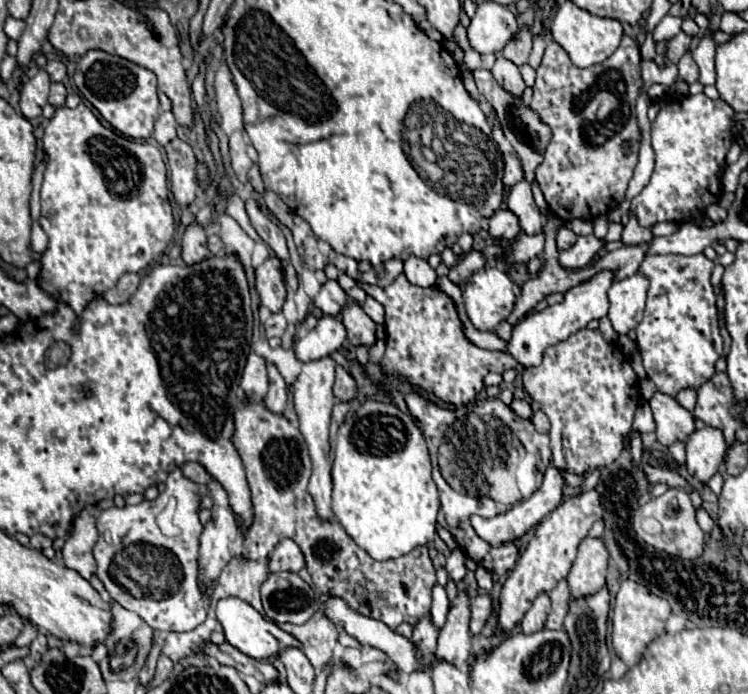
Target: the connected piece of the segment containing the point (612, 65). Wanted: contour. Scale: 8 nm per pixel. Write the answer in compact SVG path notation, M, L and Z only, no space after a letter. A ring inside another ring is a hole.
M625 35L611 57L587 69L575 67L561 45L551 41L545 49L533 85L531 107L553 129L543 165L537 167L537 183L549 209L563 221L595 219L607 215L611 203L625 199L639 151L639 127L635 101L639 97L639 45ZM625 141L635 141L635 151L625 151Z

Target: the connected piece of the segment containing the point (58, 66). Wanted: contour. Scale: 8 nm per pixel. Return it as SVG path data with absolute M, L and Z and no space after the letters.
M49 61L45 71L49 73L51 81L63 81L67 77L67 69L65 69L65 65L61 61Z

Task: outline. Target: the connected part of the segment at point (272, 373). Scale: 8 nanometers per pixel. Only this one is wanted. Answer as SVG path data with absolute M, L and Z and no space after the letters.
M267 363L267 371L269 371L269 393L265 397L265 405L273 413L283 413L287 403L287 383L273 363Z

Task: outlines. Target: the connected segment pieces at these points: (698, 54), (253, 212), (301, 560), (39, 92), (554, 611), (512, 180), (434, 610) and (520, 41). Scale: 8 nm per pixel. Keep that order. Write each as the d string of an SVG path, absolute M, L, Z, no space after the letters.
M709 33L703 35L703 39L699 41L697 49L692 50L692 57L696 64L699 66L699 82L706 85L714 85L716 81L715 73L715 41Z
M251 197L245 203L245 209L247 209L247 215L251 219L251 225L255 227L255 231L259 233L259 237L275 251L275 255L279 259L289 259L287 245L285 245L285 237L283 237L279 225L269 215L265 215L265 211L259 205L259 201Z
M281 539L273 553L269 555L269 571L291 571L291 573L299 573L299 569L305 567L305 557L301 553L301 549L295 545L295 541L291 539Z
M43 69L37 71L35 77L31 77L19 91L19 107L21 107L21 113L27 117L27 119L33 119L33 117L39 117L41 115L41 109L47 105L47 95L49 95L49 77Z
M559 581L557 587L549 593L551 599L551 613L549 619L545 623L547 629L563 629L563 619L567 615L569 609L569 601L571 601L571 593L569 593L569 585L567 581Z
M507 151L503 153L503 161L505 161L505 177L503 177L503 183L507 187L519 183L521 179L525 179L525 171L523 171L523 163L519 159L519 155L515 155L513 151Z
M435 585L435 589L433 589L433 607L431 607L431 621L433 621L437 631L445 625L447 611L449 611L447 593L445 593L445 589L441 585Z
M523 25L523 27L519 27L519 33L505 45L503 55L505 55L509 61L513 61L515 65L523 65L523 63L527 63L527 59L529 59L531 43L533 43L531 27Z

